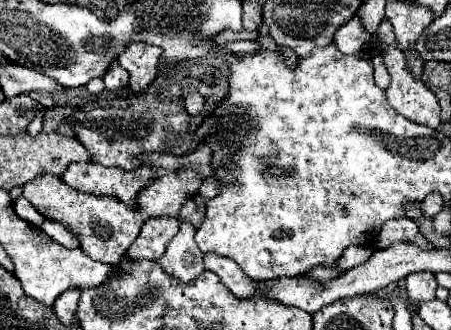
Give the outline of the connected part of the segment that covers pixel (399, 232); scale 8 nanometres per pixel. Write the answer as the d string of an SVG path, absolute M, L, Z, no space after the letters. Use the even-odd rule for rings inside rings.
M399 217L399 219L389 219L381 231L379 231L379 237L375 241L375 247L381 249L381 247L389 247L391 243L397 243L397 241L409 241L409 243L419 243L421 247L427 247L427 249L433 249L431 243L427 243L427 239L423 239L419 227L415 227L413 221L409 221L407 217Z

